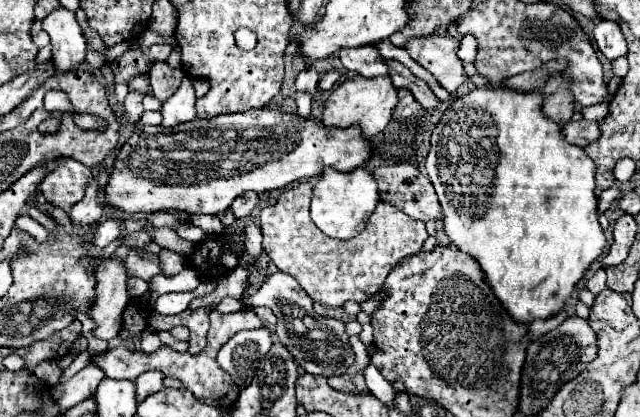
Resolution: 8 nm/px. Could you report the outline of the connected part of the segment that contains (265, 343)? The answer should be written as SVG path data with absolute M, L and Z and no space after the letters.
M268 327L244 329L222 345L218 353L218 365L230 373L240 387L246 387L256 373L260 357L264 357L272 345L272 331Z

